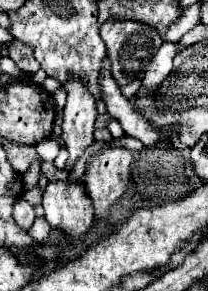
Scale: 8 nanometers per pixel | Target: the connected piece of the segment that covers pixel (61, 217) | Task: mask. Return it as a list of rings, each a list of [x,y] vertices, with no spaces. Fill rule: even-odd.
[[[48,180],[42,206],[50,226],[62,228],[74,242],[92,226],[94,208],[80,180]]]

